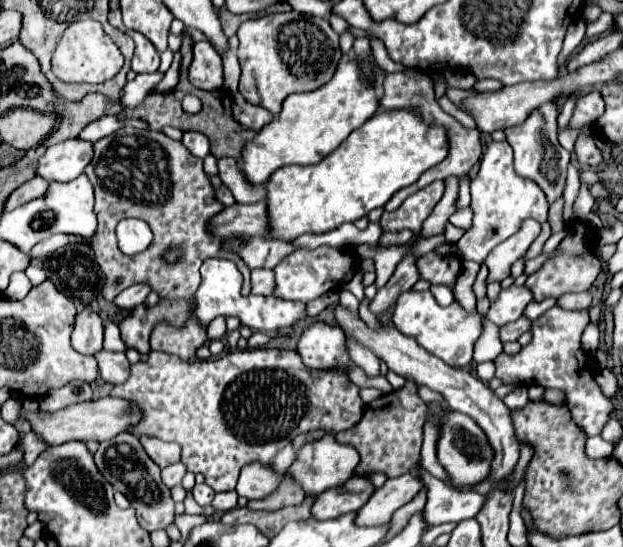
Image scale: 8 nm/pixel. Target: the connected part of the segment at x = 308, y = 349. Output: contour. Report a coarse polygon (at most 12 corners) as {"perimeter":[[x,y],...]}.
{"perimeter":[[313,322],[301,332],[297,352],[313,370],[341,370],[381,392],[383,376],[367,376],[345,350],[343,330]]}

